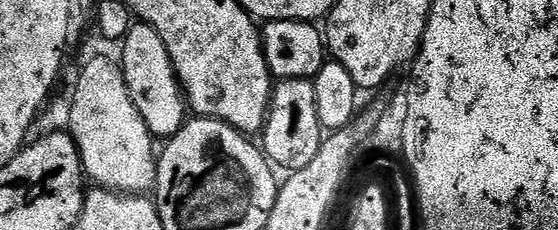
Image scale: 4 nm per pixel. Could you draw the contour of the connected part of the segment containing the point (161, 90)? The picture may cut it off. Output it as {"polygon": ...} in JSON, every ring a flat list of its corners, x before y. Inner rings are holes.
{"polygon":[[136,21,128,30,128,36,123,39,122,47,122,70,130,101,134,101,134,109,142,113,142,121,146,121,152,136,160,141,171,139,186,122,186,100,184,88,180,85,180,78,176,76,172,58,162,37,158,37,149,23]]}

